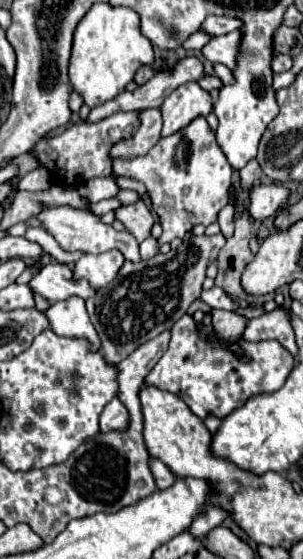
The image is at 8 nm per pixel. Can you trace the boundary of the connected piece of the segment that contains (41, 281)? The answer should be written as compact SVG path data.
M35 261L31 267L37 267L37 273L29 281L31 291L45 297L51 303L67 299L71 295L79 295L83 299L89 299L95 293L87 281L73 281L71 279L73 273L71 273L69 265L63 265L57 261L49 261L43 265L43 263Z

